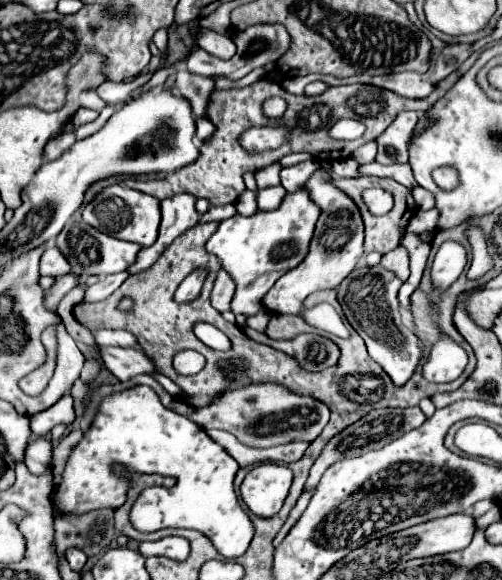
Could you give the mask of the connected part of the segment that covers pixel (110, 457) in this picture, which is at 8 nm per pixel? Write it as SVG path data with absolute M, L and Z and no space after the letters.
M135 385L131 389L113 393L105 397L97 413L93 417L93 423L85 431L83 439L73 447L61 483L57 485L53 493L53 515L83 515L93 509L101 507L121 507L127 501L129 493L129 479L115 473L113 467L119 465L129 473L159 473L159 475L173 475L177 482L171 489L165 487L149 487L145 489L139 499L133 505L133 525L139 531L151 533L163 528L183 528L201 531L205 537L211 539L211 543L217 547L217 551L227 559L241 557L253 539L253 523L249 521L249 515L239 505L239 499L235 495L233 479L239 471L237 461L215 441L207 437L207 433L191 423L187 417L169 411L161 405L157 393L147 385Z

